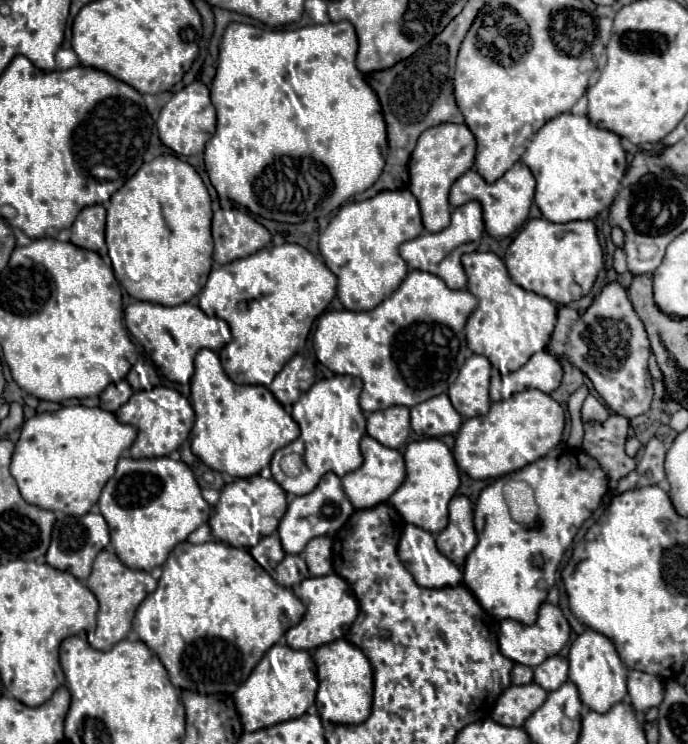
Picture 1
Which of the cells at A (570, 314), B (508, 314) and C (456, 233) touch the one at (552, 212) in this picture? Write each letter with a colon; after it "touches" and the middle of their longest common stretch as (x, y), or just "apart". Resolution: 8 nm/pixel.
A: apart
B: apart
C: apart

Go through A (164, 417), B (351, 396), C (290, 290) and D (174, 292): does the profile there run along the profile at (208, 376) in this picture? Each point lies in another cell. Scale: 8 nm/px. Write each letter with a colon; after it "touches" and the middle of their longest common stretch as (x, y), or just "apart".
A: touches (194, 415)
B: touches (296, 422)
C: touches (242, 384)
D: apart

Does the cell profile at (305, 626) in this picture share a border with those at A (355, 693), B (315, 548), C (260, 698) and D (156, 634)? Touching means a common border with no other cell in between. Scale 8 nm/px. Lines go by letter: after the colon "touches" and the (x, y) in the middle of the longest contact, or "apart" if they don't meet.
A: touches (328, 643)
B: touches (321, 576)
C: touches (296, 648)
D: touches (301, 618)

